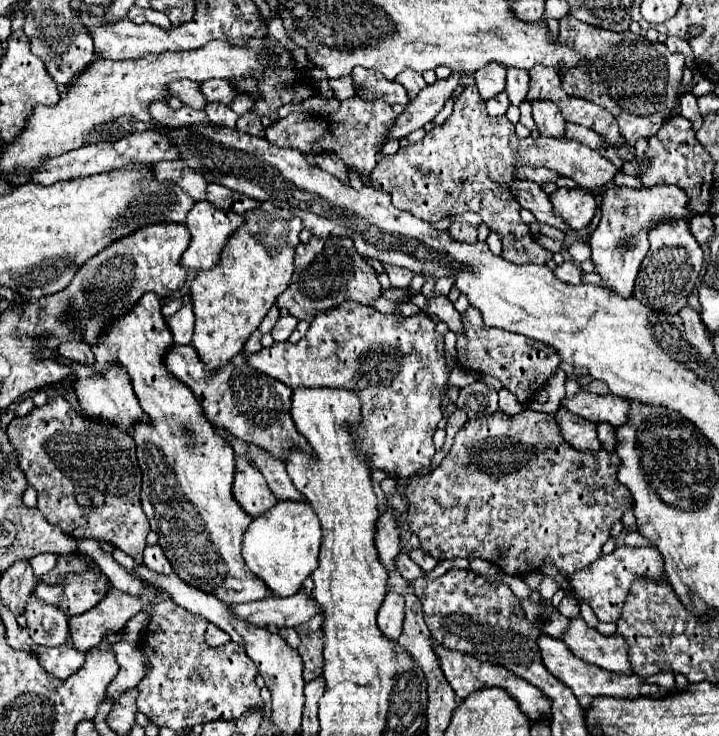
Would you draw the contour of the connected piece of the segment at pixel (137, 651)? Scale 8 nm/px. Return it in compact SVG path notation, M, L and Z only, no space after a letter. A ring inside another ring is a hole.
M117 642L111 646L111 650L117 656L119 674L115 676L111 686L107 688L107 698L115 700L125 690L135 688L143 680L143 676L147 674L147 662L143 658L143 650L137 644Z

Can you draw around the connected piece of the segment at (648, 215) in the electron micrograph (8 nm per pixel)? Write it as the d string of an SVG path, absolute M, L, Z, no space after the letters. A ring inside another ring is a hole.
M653 186L643 190L631 188L609 188L603 194L601 204L601 222L591 236L591 250L593 250L593 264L595 272L601 276L601 284L611 292L619 294L621 298L633 296L633 282L639 272L639 266L649 250L647 234L663 220L677 220L677 218L691 218L691 210L687 210L687 194L677 186Z

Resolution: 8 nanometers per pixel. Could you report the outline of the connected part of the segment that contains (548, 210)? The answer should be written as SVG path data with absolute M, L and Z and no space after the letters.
M527 180L511 182L511 194L515 194L515 198L521 204L521 208L531 210L539 222L545 222L549 226L555 226L555 228L563 230L565 234L571 232L571 228L563 222L563 218L559 218L553 212L551 202L549 202L549 196L541 190L539 184L527 182Z

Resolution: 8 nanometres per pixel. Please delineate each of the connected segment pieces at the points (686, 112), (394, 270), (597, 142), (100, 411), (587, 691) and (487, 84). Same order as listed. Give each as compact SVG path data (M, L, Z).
M685 92L685 94L681 94L679 100L681 100L681 116L685 116L687 120L693 122L693 130L699 130L703 124L703 118L697 110L697 98L691 92Z
M383 264L385 266L385 272L389 274L389 280L391 280L391 286L397 286L397 288L407 288L411 284L411 270L403 270L399 266L391 266L391 264Z
M567 124L567 138L577 140L579 144L589 146L593 150L599 150L599 146L605 142L603 136L597 136L597 132L583 128L583 126L577 126L577 124Z
M59 358L59 362L67 364L75 374L77 374L77 382L75 382L75 392L77 392L77 398L83 406L83 410L87 412L87 416L91 418L97 418L97 420L103 420L103 422L111 422L115 426L119 426L123 432L131 434L133 430L133 424L139 420L147 420L145 418L145 412L141 410L135 394L133 394L133 386L125 374L125 370L121 366L109 366L109 370L105 374L95 374L91 368L83 366L83 364L77 364L77 362L69 362L65 358Z
M541 634L541 636L543 638L539 638L539 648L541 648L541 656L543 656L543 662L545 662L547 670L573 690L581 708L589 708L591 698L595 698L595 696L611 696L611 698L629 698L629 700L633 700L633 698L639 698L639 696L663 698L663 696L669 696L673 692L673 690L667 690L667 688L661 688L661 686L655 686L655 684L647 684L643 678L639 678L635 674L629 674L629 676L627 674L615 674L615 672L607 672L599 666L593 666L589 662L583 662L577 656L571 654L571 650L565 646L563 640L549 638L547 634Z
M495 62L477 70L475 72L475 86L479 90L479 96L483 100L489 100L495 94L503 92L505 90L505 74L507 74L507 70L503 66L497 66Z

